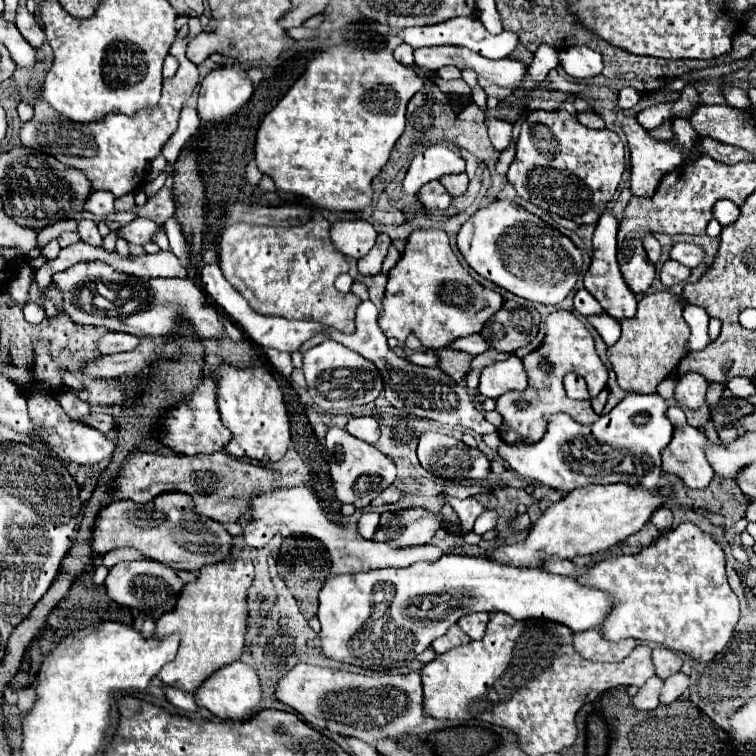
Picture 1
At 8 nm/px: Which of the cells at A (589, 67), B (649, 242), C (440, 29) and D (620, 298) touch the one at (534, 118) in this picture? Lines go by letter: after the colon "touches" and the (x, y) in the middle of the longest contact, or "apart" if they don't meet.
A: apart
B: apart
C: apart
D: touches (601, 214)

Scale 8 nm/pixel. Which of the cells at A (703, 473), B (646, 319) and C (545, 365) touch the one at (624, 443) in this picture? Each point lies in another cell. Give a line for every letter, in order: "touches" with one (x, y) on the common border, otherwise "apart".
A: touches (665, 448)
B: touches (641, 393)
C: touches (546, 428)

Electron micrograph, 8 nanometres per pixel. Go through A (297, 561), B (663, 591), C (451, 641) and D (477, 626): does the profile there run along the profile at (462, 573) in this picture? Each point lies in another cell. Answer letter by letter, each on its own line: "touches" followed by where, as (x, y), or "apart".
A: touches (318, 595)
B: touches (600, 590)
C: touches (443, 634)
D: touches (472, 613)

